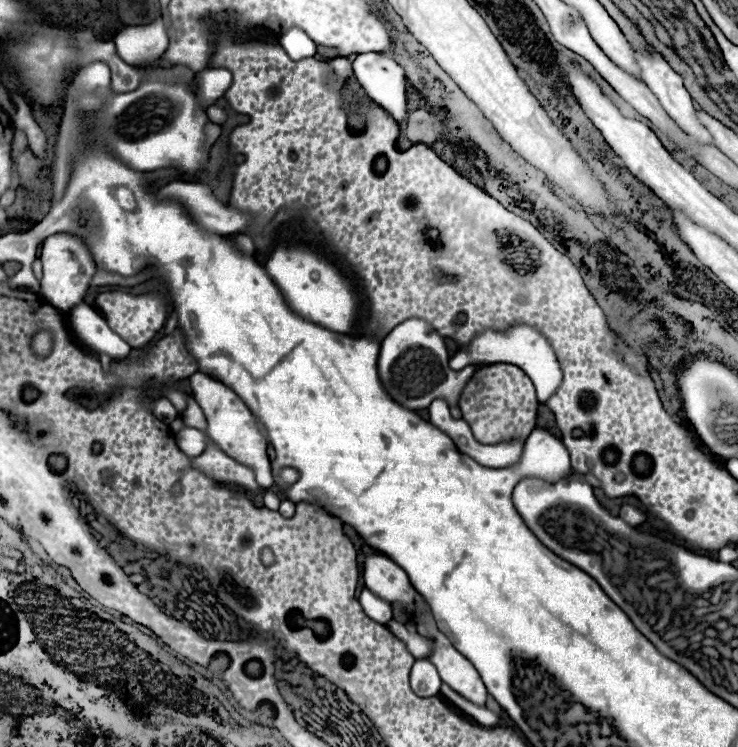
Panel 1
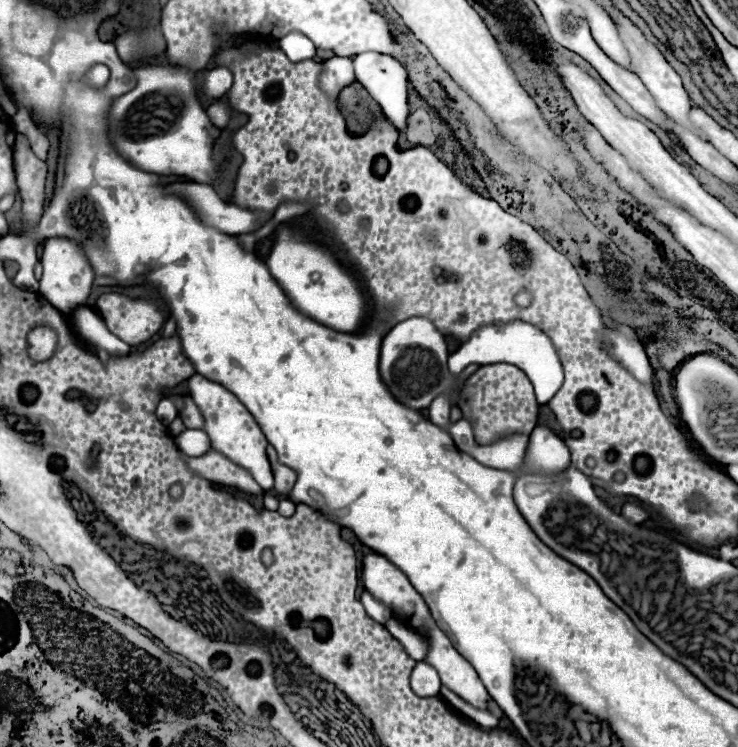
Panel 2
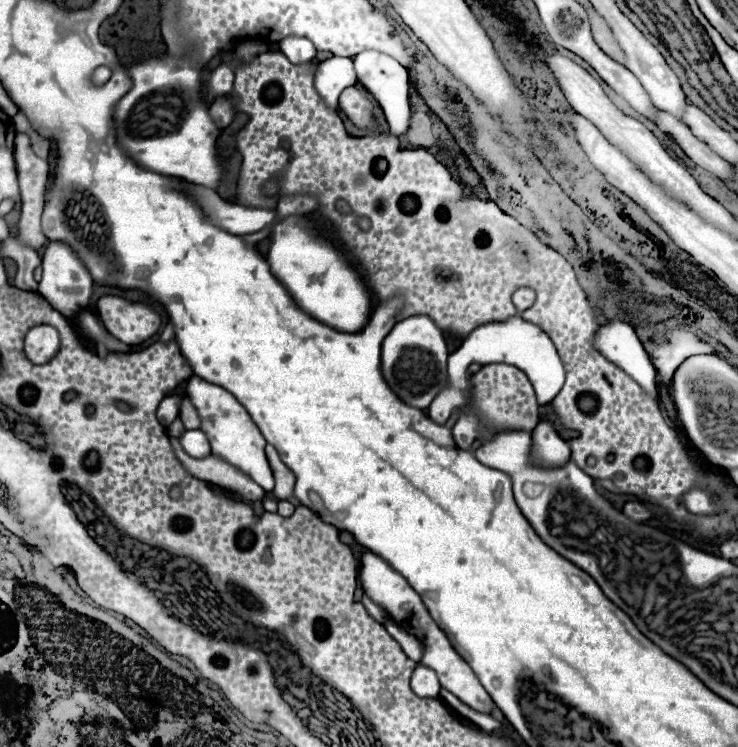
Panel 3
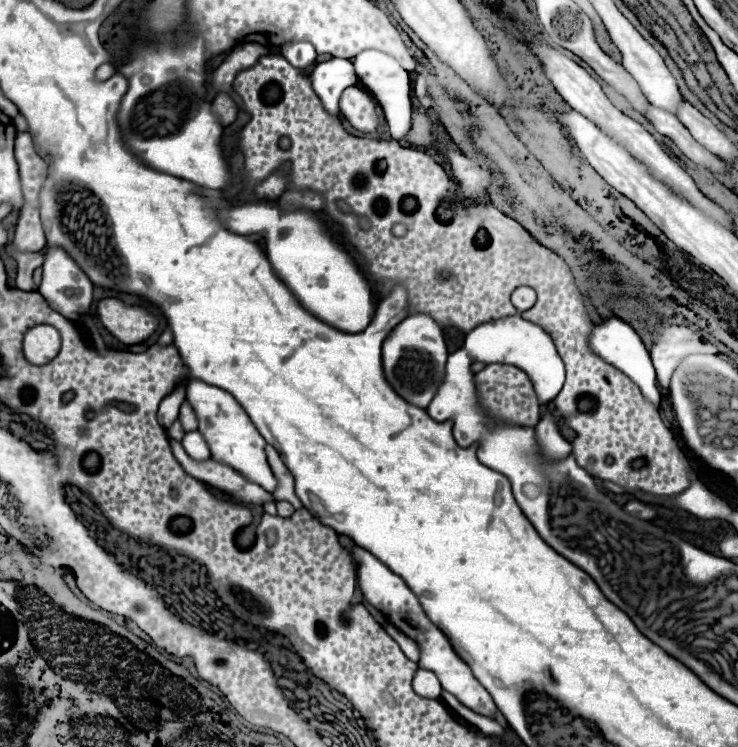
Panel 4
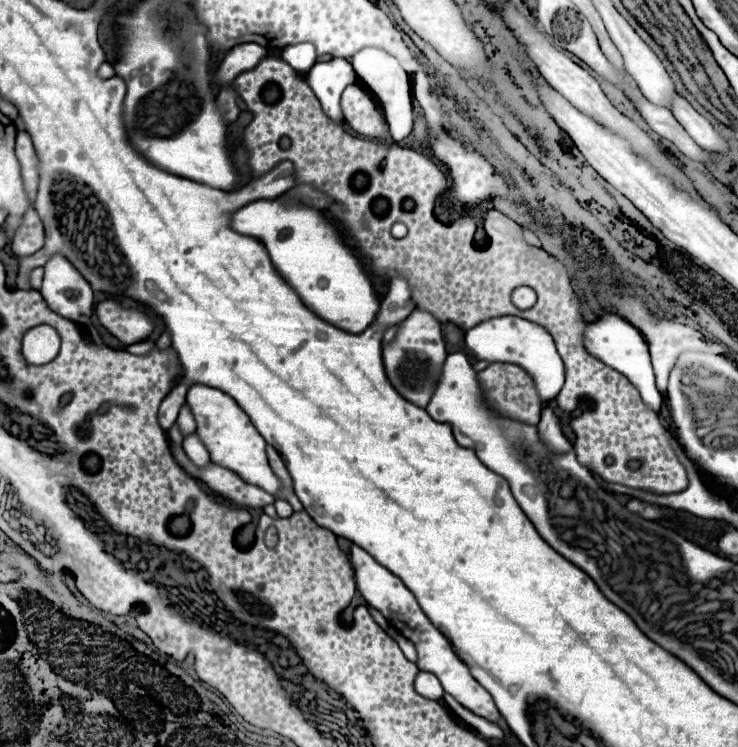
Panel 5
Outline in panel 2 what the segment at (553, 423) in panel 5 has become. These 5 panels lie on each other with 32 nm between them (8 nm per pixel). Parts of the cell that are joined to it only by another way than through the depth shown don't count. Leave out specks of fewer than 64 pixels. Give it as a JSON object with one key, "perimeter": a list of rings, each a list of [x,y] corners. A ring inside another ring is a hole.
{"perimeter":[[[536,426],[530,434],[530,446],[523,470],[554,475],[570,464],[570,450],[548,426]]]}

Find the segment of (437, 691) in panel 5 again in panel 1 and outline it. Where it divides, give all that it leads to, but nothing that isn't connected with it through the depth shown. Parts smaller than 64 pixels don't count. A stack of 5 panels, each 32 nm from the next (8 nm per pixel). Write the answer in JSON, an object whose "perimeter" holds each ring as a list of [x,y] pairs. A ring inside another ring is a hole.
{"perimeter":[[[422,658],[422,660],[416,660],[412,666],[410,684],[418,696],[430,698],[439,695],[442,680],[440,680],[436,668],[426,658]]]}

